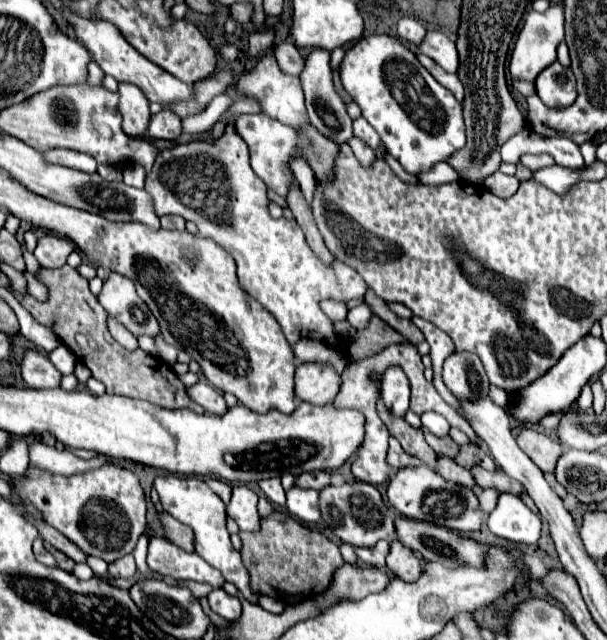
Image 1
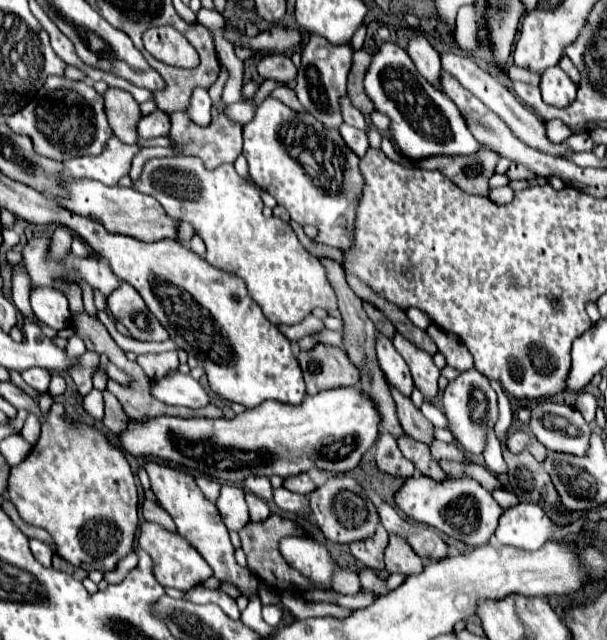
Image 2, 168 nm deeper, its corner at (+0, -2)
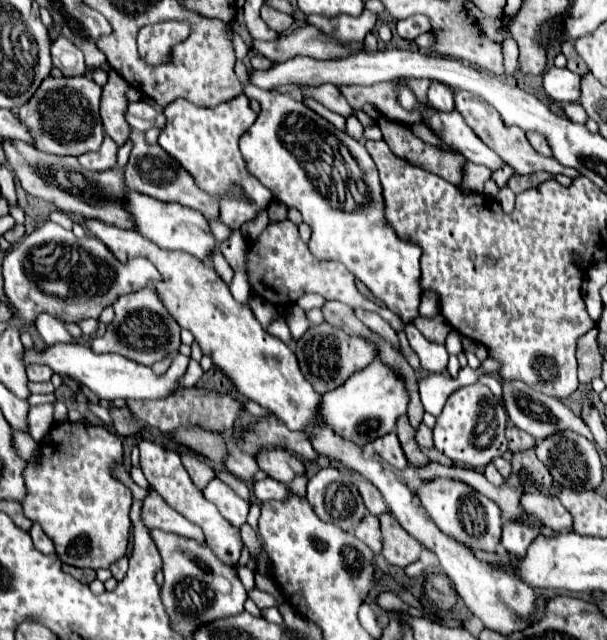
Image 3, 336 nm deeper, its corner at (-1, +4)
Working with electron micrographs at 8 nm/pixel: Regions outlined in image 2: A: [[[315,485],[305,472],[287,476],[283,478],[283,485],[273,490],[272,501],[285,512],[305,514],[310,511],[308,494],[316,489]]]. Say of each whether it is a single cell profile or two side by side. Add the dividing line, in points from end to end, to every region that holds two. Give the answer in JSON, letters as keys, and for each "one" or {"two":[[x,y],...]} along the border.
{"A":{"two":[[280,486],[294,491],[307,496]]}}

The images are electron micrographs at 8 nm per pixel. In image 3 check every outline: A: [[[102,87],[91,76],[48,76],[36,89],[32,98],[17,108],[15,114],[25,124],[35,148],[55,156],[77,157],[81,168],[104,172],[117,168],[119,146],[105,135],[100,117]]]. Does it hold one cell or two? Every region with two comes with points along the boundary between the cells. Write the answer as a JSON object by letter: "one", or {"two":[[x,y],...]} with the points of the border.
{"A":{"two":[[105,135],[100,146],[95,151],[85,151],[77,157]]}}

